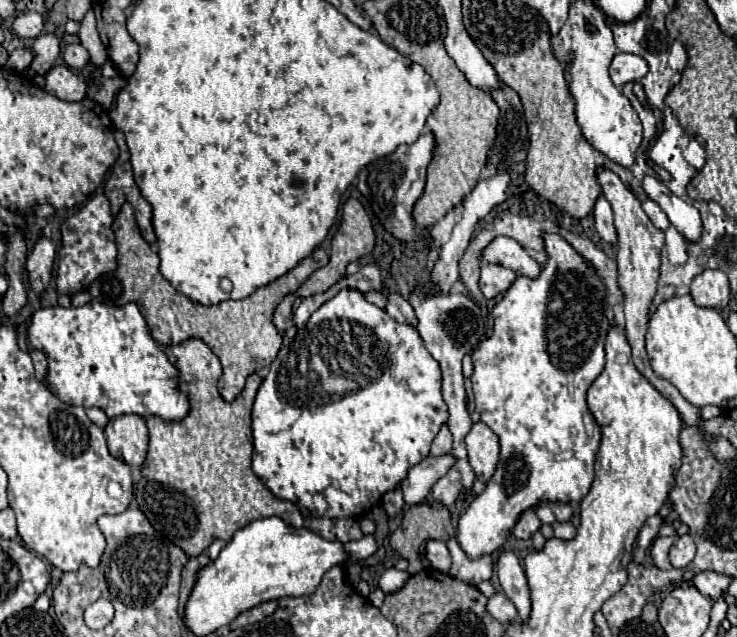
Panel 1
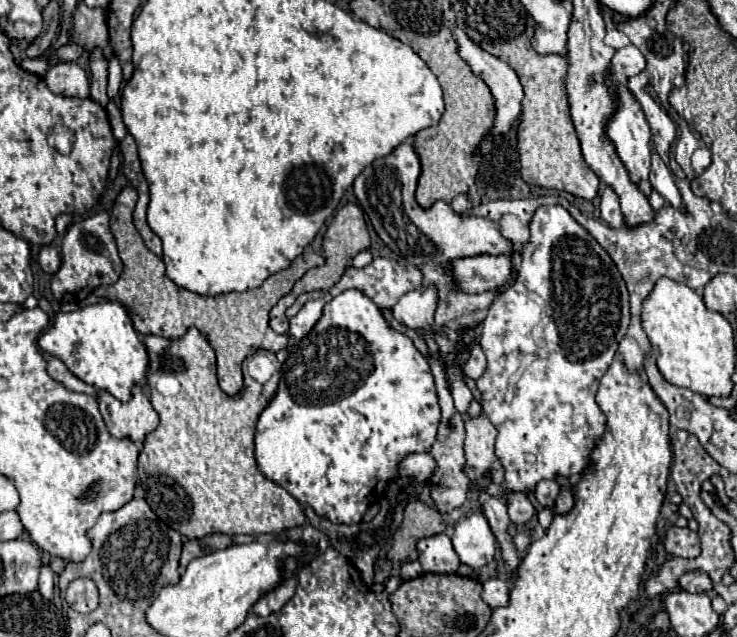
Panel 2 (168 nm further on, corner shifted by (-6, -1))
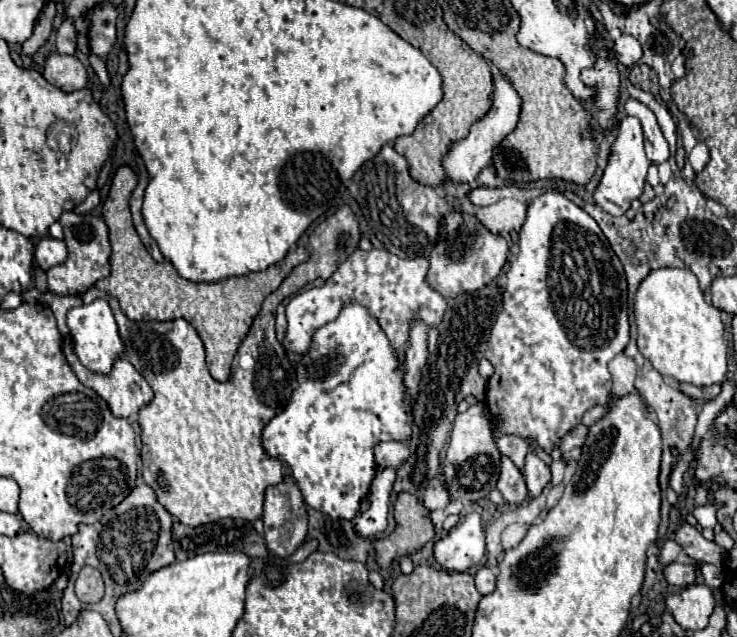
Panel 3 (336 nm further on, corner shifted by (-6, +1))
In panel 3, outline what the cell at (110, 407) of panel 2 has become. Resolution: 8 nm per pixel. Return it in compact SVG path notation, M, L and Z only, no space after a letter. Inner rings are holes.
M69 342L65 344L63 352L65 352L65 358L67 358L67 362L71 364L73 372L77 374L77 378L79 378L83 384L87 384L87 388L95 390L95 392L107 402L107 406L111 408L111 414L113 414L113 416L127 418L127 416L131 416L131 414L137 414L141 408L145 408L145 406L153 400L153 390L149 388L149 384L145 382L145 378L133 368L133 364L131 364L129 360L125 360L125 358L117 360L115 366L113 366L113 370L111 370L111 374L109 374L109 376L103 376L103 374L95 374L95 372L91 372L91 370L87 370L85 366L81 366L81 362L77 360L77 356L75 356L75 352L73 352L73 346L71 346Z

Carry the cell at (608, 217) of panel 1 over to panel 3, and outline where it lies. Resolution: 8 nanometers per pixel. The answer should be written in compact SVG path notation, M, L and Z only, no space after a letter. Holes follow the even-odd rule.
M625 116L621 120L621 124L619 124L617 140L611 146L611 154L609 154L609 162L607 162L605 172L603 172L603 178L601 178L601 182L599 182L599 186L597 186L595 194L593 194L595 202L605 212L609 212L611 216L623 216L629 210L631 200L641 196L643 184L645 184L645 178L647 178L649 164L651 162L647 160L645 150L643 150L643 130L641 130L641 122L635 116Z

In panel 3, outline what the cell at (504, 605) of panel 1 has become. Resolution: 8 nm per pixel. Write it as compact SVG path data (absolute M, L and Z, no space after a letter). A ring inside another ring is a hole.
M487 566L479 568L477 574L475 574L475 584L477 584L477 590L481 594L491 594L495 590L495 574L493 574L493 570L487 568Z

